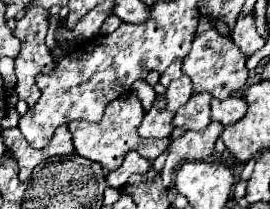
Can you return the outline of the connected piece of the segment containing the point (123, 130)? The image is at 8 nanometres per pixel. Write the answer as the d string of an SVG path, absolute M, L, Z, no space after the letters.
M123 94L121 98L113 100L107 110L105 110L105 116L99 124L83 124L81 120L75 120L69 124L69 132L73 134L73 144L75 144L75 152L83 158L89 158L93 162L99 162L103 168L107 170L115 170L121 166L121 160L123 156L129 152L129 150L137 150L141 152L143 156L149 156L151 154L151 148L153 148L153 156L149 156L149 160L157 158L159 154L163 154L169 146L169 140L145 140L137 134L137 128L141 124L145 116L145 110L139 102L139 98L135 94Z

